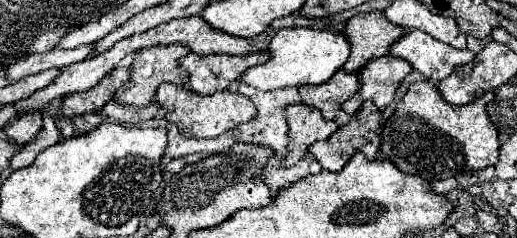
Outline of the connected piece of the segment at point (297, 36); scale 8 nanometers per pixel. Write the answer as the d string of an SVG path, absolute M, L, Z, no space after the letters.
M289 27L289 29L279 29L275 33L275 37L269 43L269 53L271 53L271 59L267 63L251 67L241 75L243 83L261 91L273 91L273 89L289 87L289 85L295 85L295 87L321 85L345 65L351 53L351 47L343 31Z

